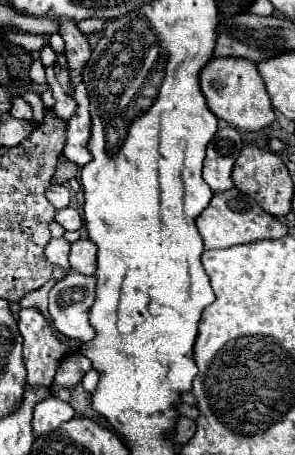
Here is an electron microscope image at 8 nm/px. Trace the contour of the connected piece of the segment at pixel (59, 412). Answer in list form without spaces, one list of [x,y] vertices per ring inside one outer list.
[[[50,396],[48,400],[36,404],[34,408],[34,420],[32,420],[32,428],[34,434],[48,434],[52,430],[56,430],[60,424],[68,422],[74,416],[74,410],[68,402]]]

